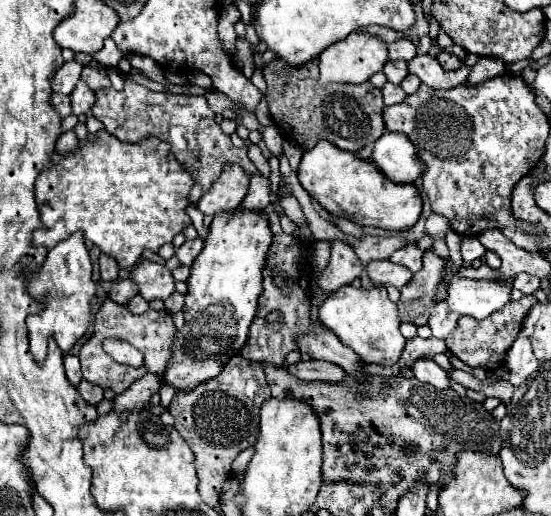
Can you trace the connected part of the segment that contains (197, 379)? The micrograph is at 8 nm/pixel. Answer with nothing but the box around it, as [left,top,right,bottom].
[160,209,272,391]

